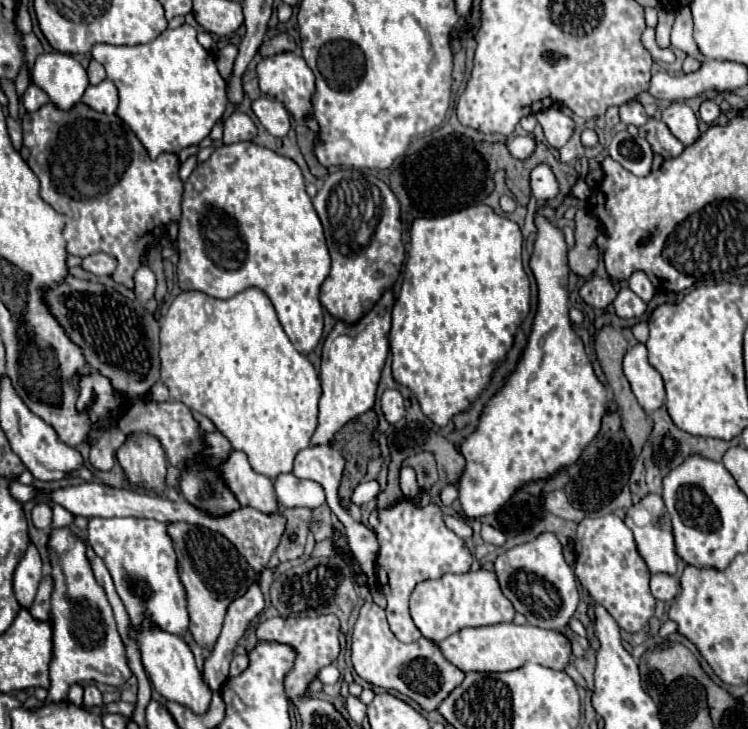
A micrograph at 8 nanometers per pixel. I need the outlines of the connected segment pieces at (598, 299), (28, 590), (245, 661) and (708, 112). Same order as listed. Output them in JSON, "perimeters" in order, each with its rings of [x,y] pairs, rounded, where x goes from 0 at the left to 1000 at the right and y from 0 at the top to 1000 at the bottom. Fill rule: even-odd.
{"perimeters":[[[[793,379],[790,384],[782,384],[774,398],[774,406],[793,422],[811,422],[822,412],[825,401],[811,381]]],[[[39,746],[36,757],[28,765],[28,771],[23,774],[20,790],[17,790],[17,809],[31,834],[39,834],[44,829],[55,793],[57,793],[55,763],[52,763],[47,746]]],[[[317,897],[311,905],[309,905],[309,919],[306,919],[306,927],[320,927],[328,916],[333,914],[333,900],[330,897]]],[[[943,137],[937,143],[937,148],[934,148],[934,159],[937,159],[940,167],[953,170],[959,165],[959,159],[961,159],[961,145],[956,140],[951,140],[951,137]]]]}

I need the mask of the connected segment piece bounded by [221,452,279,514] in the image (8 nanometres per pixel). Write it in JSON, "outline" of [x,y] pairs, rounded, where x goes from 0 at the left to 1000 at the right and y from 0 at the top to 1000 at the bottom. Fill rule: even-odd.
{"outline":[[[311,620],[295,642],[303,667],[314,675],[322,694],[336,694],[352,705],[368,705],[373,700],[365,661],[357,653],[344,650],[325,620]]]}

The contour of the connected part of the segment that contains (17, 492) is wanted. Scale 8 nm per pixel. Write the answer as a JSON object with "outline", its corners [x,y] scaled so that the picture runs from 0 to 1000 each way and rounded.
{"outline":[[[12,661],[12,675],[15,680],[23,686],[23,689],[36,689],[44,683],[44,669],[41,667],[33,667],[33,664],[25,664],[25,661]]]}

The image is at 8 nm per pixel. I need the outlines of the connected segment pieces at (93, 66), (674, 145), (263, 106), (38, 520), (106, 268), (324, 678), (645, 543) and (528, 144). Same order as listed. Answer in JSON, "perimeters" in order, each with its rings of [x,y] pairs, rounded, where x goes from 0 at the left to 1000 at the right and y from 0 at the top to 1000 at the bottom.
{"perimeters":[[[[122,82],[119,93],[116,93],[116,102],[119,102],[122,115],[132,115],[140,107],[140,93],[130,82]]],[[[868,162],[865,170],[860,170],[854,176],[854,187],[860,187],[876,211],[884,211],[886,217],[902,217],[913,209],[913,198],[897,184],[897,178],[884,167],[884,165],[876,165],[876,162]]],[[[346,134],[338,140],[338,154],[346,162],[346,167],[357,176],[360,184],[378,189],[389,178],[389,159],[384,148],[365,134]]],[[[49,689],[47,694],[44,694],[44,719],[49,722],[49,724],[55,724],[55,727],[60,727],[60,724],[68,724],[68,694],[66,691],[60,691],[60,689]]],[[[130,346],[130,348],[122,348],[111,357],[111,368],[130,376],[130,379],[143,379],[143,376],[151,376],[154,368],[156,368],[156,357],[146,348],[138,348],[138,346]]],[[[448,911],[434,914],[434,916],[429,916],[429,919],[426,919],[424,930],[429,933],[429,938],[448,938],[448,936],[453,933],[453,919],[451,919],[451,914],[448,914]]],[[[865,678],[852,691],[846,691],[838,700],[836,719],[846,727],[854,760],[865,771],[870,787],[876,787],[876,785],[902,787],[905,785],[905,763],[902,763],[902,746],[900,746],[900,735],[897,735],[897,711],[892,708],[892,697],[881,678]]],[[[686,187],[686,189],[678,192],[678,203],[680,203],[680,209],[683,209],[689,217],[702,219],[702,217],[707,217],[707,214],[713,211],[715,195],[707,192],[705,187]]]]}

